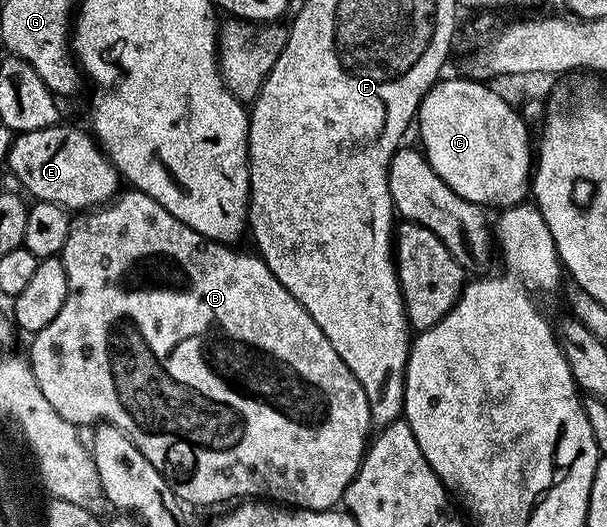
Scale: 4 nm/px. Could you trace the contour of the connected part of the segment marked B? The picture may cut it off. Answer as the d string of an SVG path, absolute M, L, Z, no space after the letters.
M128 188L117 193L114 201L103 208L93 208L77 213L70 224L70 236L66 236L62 255L62 261L66 268L66 280L68 281L66 304L62 304L58 316L54 316L54 320L50 320L50 324L46 324L46 328L42 328L31 339L30 361L34 380L38 380L38 388L42 388L42 396L46 396L46 400L50 400L54 412L58 412L58 416L62 416L62 420L70 420L77 428L85 428L84 426L88 425L91 427L93 424L101 422L109 422L111 426L122 428L122 432L126 432L126 436L130 436L133 444L140 449L142 456L146 456L146 460L150 460L150 464L154 464L154 468L158 468L158 472L168 481L170 488L176 493L181 503L188 505L189 502L192 506L212 506L215 502L228 502L231 498L236 498L235 500L271 500L273 503L301 510L331 510L339 507L344 501L346 488L354 481L356 473L360 470L360 462L364 459L364 451L370 442L368 429L373 429L374 426L370 416L370 404L366 400L366 392L362 388L362 384L358 384L358 380L354 380L354 372L350 372L350 368L346 368L346 364L342 364L342 356L338 356L338 352L334 352L330 340L326 340L326 332L322 332L322 328L318 328L318 324L314 324L314 316L310 316L310 312L306 312L306 308L302 308L302 304L298 304L298 300L294 300L294 296L290 296L290 292L286 292L286 288L282 288L282 284L270 272L268 265L264 263L264 259L255 253L252 253L253 255L243 254L242 251L236 249L240 248L232 244L215 242L198 232L194 232L194 228L182 224L182 220L170 216L170 212L166 212L166 208L162 208L162 204L158 204L158 200L146 196L135 188Z

